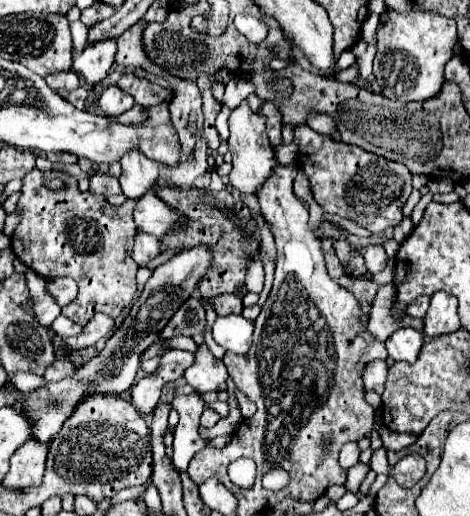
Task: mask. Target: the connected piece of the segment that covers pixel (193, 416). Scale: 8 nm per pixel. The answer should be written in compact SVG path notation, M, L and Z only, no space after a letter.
M199 393L175 395L171 405L179 413L179 425L175 427L171 459L173 467L181 473L187 471L187 465L193 459L193 455L207 445L205 439L199 435L199 417L203 413L203 399L199 397Z

